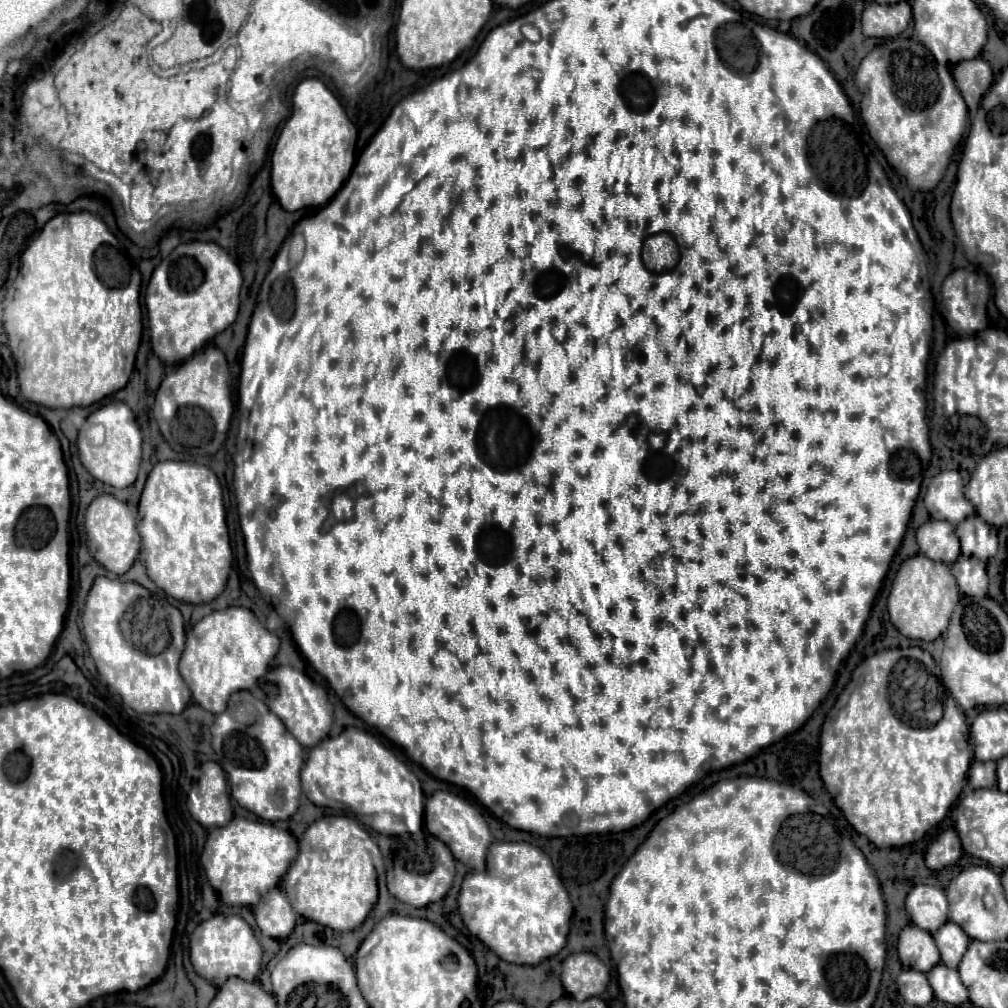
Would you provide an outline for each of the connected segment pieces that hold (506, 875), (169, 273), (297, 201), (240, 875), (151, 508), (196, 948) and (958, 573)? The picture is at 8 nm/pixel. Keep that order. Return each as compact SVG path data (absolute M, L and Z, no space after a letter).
M498 842L488 848L486 868L464 878L458 910L466 928L496 956L512 964L538 964L566 944L572 904L550 858L524 842Z
M186 242L186 244L180 244L178 248L174 248L174 250L172 250L172 254L170 254L168 258L164 258L164 260L156 266L156 270L152 272L152 278L150 278L148 286L146 286L146 296L144 296L144 300L146 300L146 310L148 310L148 324L150 324L148 328L150 328L150 342L152 350L162 358L162 362L169 366L180 364L190 358L194 352L201 350L207 342L216 336L216 334L224 332L224 330L226 330L226 328L236 320L238 306L240 306L238 294L240 294L241 286L242 274L238 263L235 260L232 260L232 258L230 258L230 254L228 254L224 248L220 248L218 244L214 244L214 242Z
M306 78L302 80L292 94L292 114L286 120L276 148L272 152L272 190L282 204L282 208L294 212L308 206L326 206L328 200L338 192L338 188L348 178L354 166L354 146L356 146L356 126L348 120L342 104L336 96L318 80Z
M234 818L230 824L210 830L202 852L202 866L224 904L254 906L270 888L278 886L296 854L298 840L288 830L260 820Z
M177 460L158 462L148 474L139 501L138 532L142 536L140 558L148 568L148 576L168 596L190 604L202 604L202 602L212 602L224 590L232 564L232 550L226 528L222 490L216 474L208 466Z
M216 914L210 920L198 924L190 936L190 962L194 970L208 982L222 986L228 978L236 976L242 980L256 980L260 972L262 948L252 928L240 916Z
M960 556L950 572L954 574L958 588L962 594L972 596L972 598L982 598L986 596L988 590L988 576L986 576L986 564L976 560L976 558L964 558Z

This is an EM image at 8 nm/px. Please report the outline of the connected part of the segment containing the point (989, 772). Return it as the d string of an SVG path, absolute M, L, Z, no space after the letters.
M974 760L968 774L968 786L970 788L992 788L996 786L996 764L994 762L978 762Z

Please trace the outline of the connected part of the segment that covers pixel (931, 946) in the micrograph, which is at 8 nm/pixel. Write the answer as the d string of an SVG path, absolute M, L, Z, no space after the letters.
M916 924L902 928L898 938L898 956L904 968L914 968L918 972L928 972L934 964L940 962L938 948L930 932L922 932Z

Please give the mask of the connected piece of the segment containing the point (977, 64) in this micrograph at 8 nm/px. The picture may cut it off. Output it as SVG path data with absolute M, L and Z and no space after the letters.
M974 58L974 60L962 60L954 72L954 82L958 90L962 92L962 98L966 100L968 110L974 114L978 110L978 104L986 90L992 84L992 68L986 60Z

